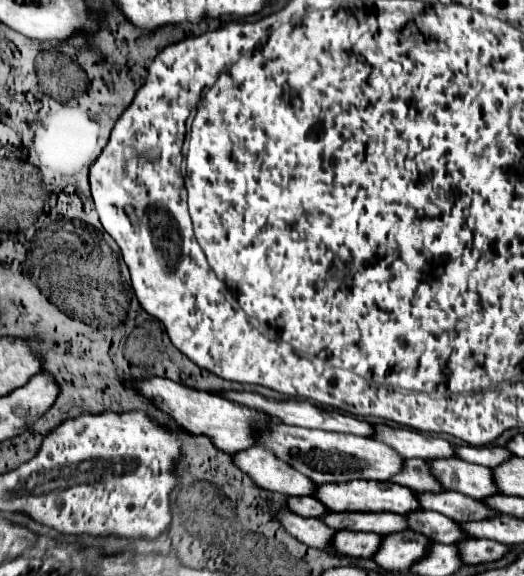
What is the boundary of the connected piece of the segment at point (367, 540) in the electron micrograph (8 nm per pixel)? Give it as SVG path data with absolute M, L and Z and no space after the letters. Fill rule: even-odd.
M336 531L332 537L332 549L342 557L368 559L376 553L380 545L380 535L356 533L356 531Z

